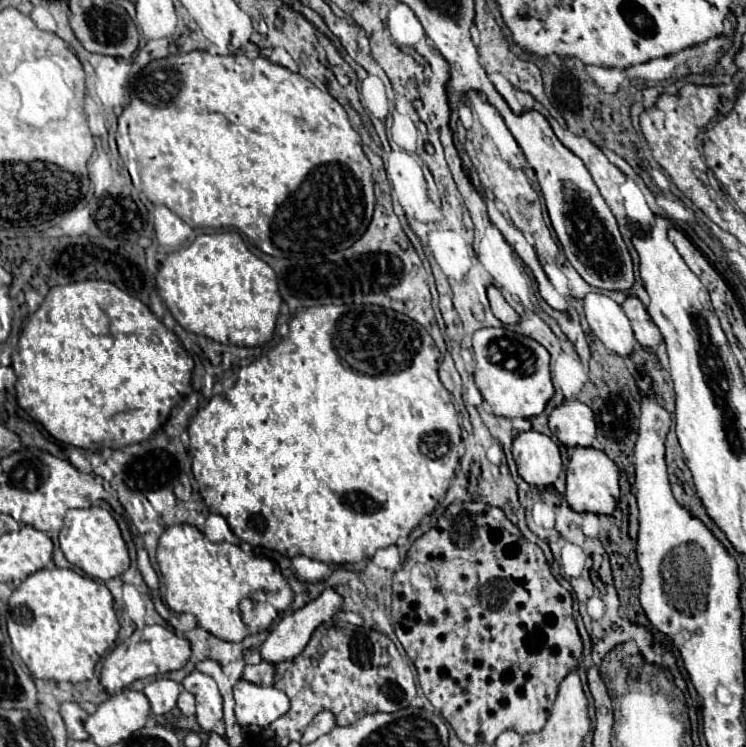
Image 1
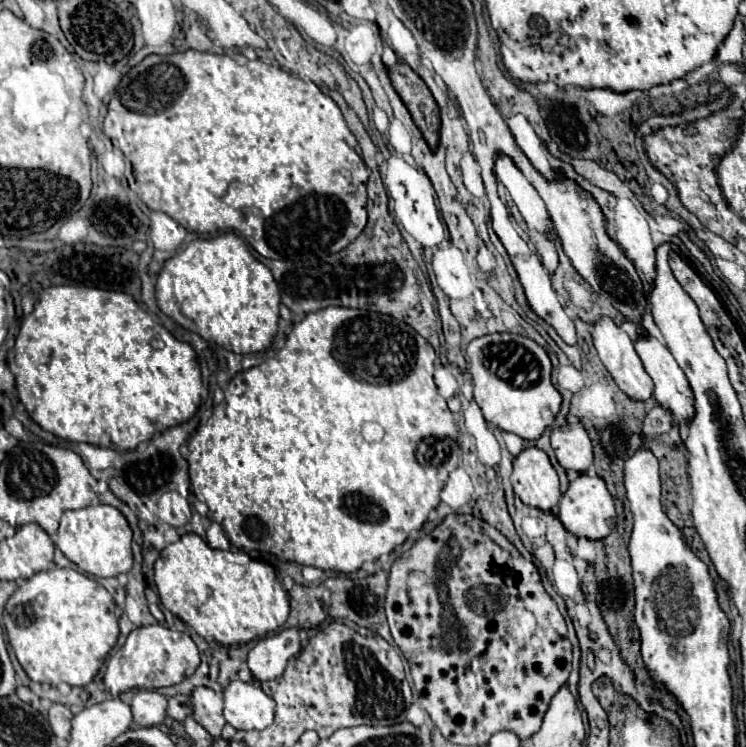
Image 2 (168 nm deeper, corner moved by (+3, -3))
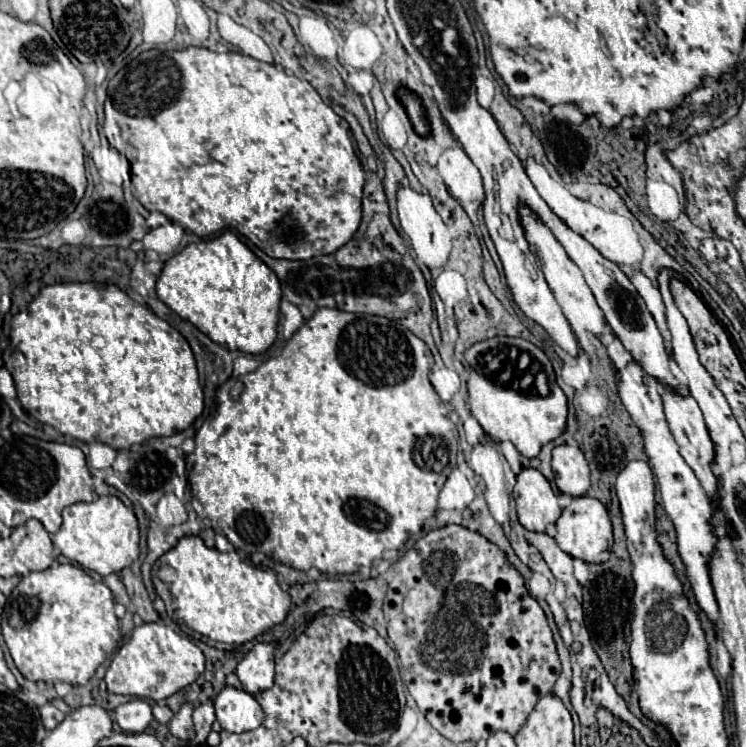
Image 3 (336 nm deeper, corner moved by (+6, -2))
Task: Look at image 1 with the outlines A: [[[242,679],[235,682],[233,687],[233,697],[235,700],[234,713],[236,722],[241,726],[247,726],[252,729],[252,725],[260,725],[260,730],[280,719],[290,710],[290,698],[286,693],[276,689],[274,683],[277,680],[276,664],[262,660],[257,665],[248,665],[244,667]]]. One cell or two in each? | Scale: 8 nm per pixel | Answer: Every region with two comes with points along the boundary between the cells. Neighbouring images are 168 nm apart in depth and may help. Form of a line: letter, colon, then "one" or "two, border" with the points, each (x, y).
A: two, border (242, 679), (256, 684), (273, 686)

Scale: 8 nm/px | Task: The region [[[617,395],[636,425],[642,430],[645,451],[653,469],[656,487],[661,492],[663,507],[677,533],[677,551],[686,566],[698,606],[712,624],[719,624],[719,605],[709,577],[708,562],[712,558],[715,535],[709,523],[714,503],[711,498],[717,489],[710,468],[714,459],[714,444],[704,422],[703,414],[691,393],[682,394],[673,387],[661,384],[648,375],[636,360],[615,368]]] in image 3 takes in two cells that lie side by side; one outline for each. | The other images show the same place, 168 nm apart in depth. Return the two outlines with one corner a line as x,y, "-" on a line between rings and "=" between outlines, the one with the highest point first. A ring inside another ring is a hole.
636,360
628,361
628,364
622,368
615,368
614,377
616,378
617,395
619,400
623,403
628,413
632,417
636,425
642,430
642,436
644,436
645,451
648,454
649,464
653,469
656,487
661,492
663,507
666,510
666,514
669,515
669,519
672,520
677,533
677,551
679,551
680,558
684,561
686,566
686,573
688,579
692,585
692,591
695,595
698,606
707,614
712,624
718,626
719,624
719,605
717,604
714,596
711,579
709,577
708,562
712,558
714,552
714,545
716,544
715,535
712,534
711,526
709,523
710,516
712,516
712,510
714,503
711,498
708,498
708,494
705,493
702,484
698,482
694,471
690,470
686,461
679,453
679,448
675,442
674,437
670,434
670,428
666,421
666,417
663,411
663,402
660,398
660,394
663,388
658,379
648,375
642,365
=
663,385
660,398
662,398
663,411
670,428
670,434
678,445
680,455
690,470
694,471
698,477
698,482
702,484
708,498
712,498
717,489
716,479
710,468
710,462
714,459
714,444
711,443
700,406
691,393
682,394
668,385

